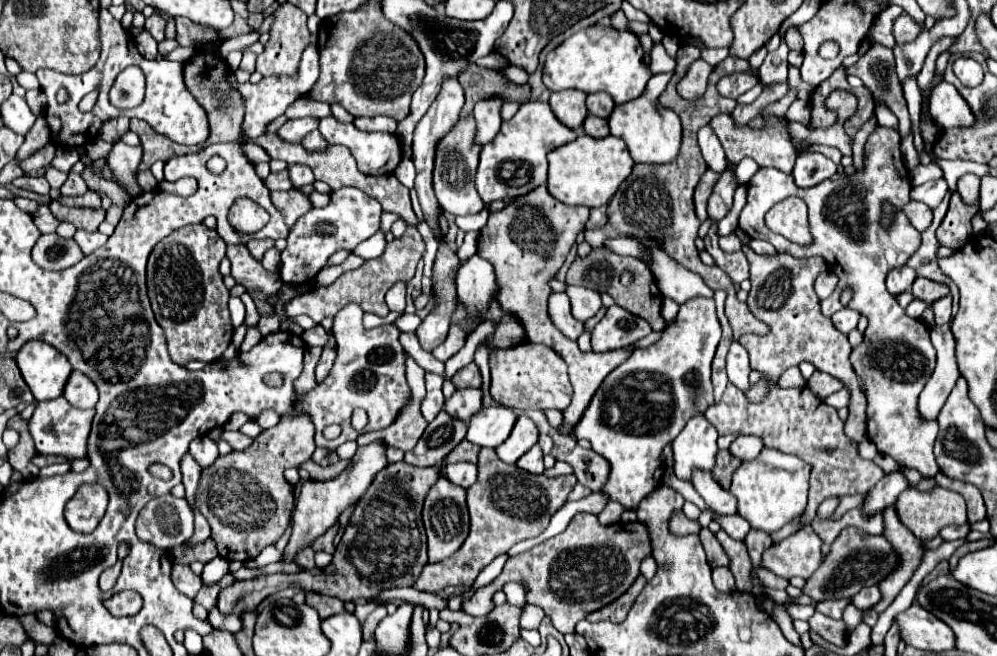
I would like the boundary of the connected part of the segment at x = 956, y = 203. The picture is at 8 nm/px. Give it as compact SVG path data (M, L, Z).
M957 193L951 195L949 211L943 223L937 229L937 241L943 247L959 249L967 237L973 235L971 231L971 217L979 211L979 205L965 205Z

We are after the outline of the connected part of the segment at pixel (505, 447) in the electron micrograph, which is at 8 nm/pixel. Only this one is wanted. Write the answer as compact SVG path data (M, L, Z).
M519 415L517 423L515 423L515 427L511 431L511 435L495 451L497 451L497 455L499 455L501 461L515 463L535 443L539 443L539 429L537 429L537 425L527 415Z

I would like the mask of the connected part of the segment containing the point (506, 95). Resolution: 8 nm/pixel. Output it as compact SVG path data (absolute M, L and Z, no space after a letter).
M471 65L463 77L459 77L461 87L465 89L465 107L461 117L469 117L473 113L473 107L477 101L501 97L503 101L515 101L515 103L527 103L531 99L531 85L517 85L503 77L503 73L493 69L483 69L479 65Z

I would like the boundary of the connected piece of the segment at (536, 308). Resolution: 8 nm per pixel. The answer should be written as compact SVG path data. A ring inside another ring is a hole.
M541 185L539 189L531 191L531 195L519 197L507 209L489 213L489 221L481 229L481 235L479 235L479 251L477 251L479 255L483 255L483 259L491 261L491 265L495 267L497 281L499 281L497 301L501 303L501 307L513 311L523 321L529 341L549 345L551 349L555 349L557 355L561 355L561 359L569 367L569 379L573 385L573 401L563 411L563 423L559 427L559 433L569 435L569 437L573 437L575 425L581 421L585 409L589 407L603 379L623 361L627 361L631 353L635 351L633 347L623 347L623 349L605 351L605 353L589 351L585 355L577 347L577 343L565 337L559 329L555 329L555 325L547 317L547 297L551 293L551 287L547 283L563 265L577 235L585 229L587 219L589 219L589 207L565 205L557 201L555 197L551 197L549 191Z

